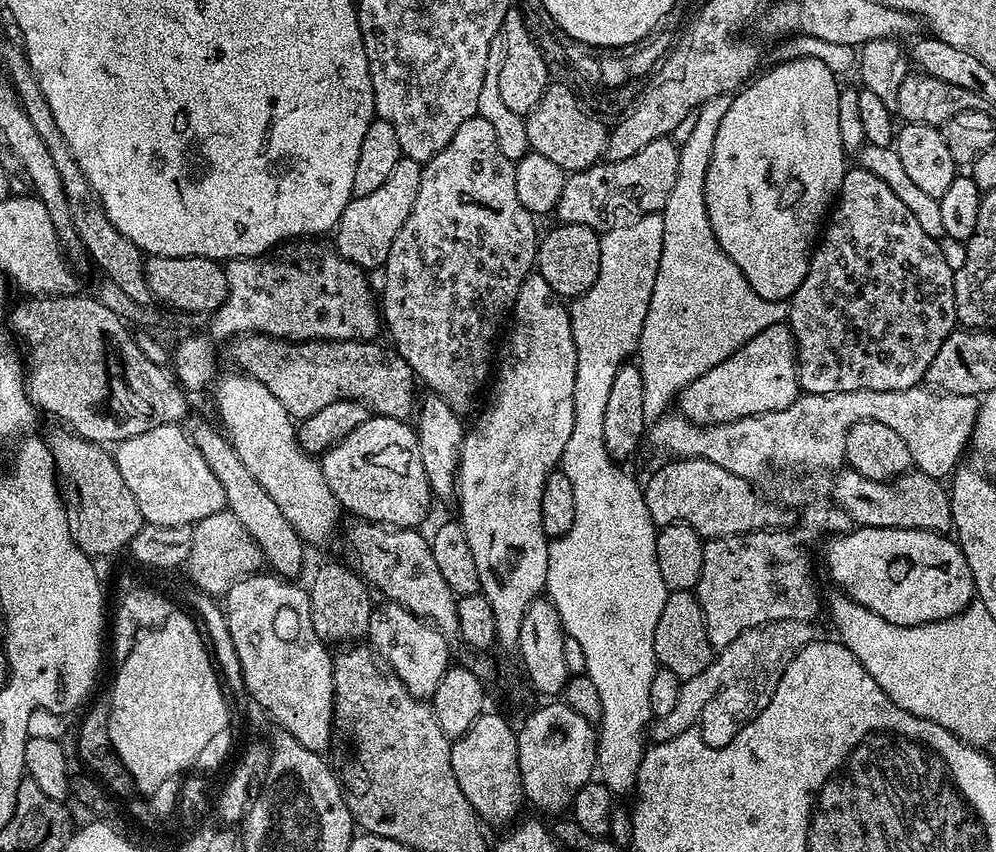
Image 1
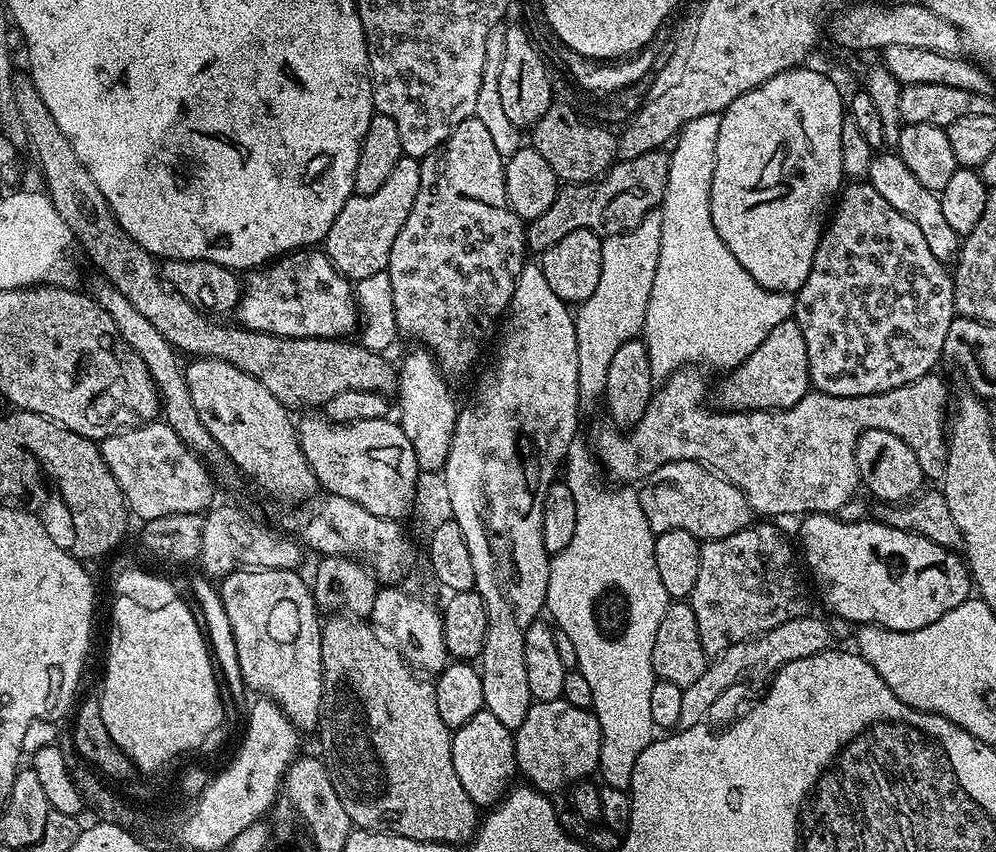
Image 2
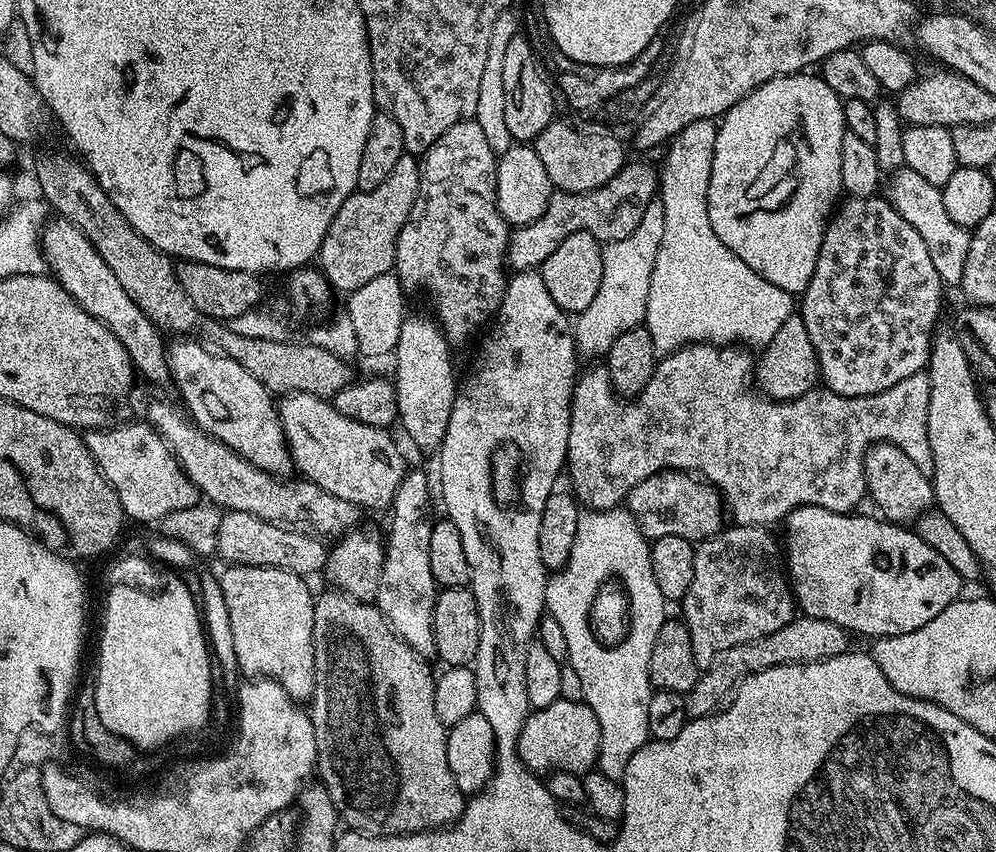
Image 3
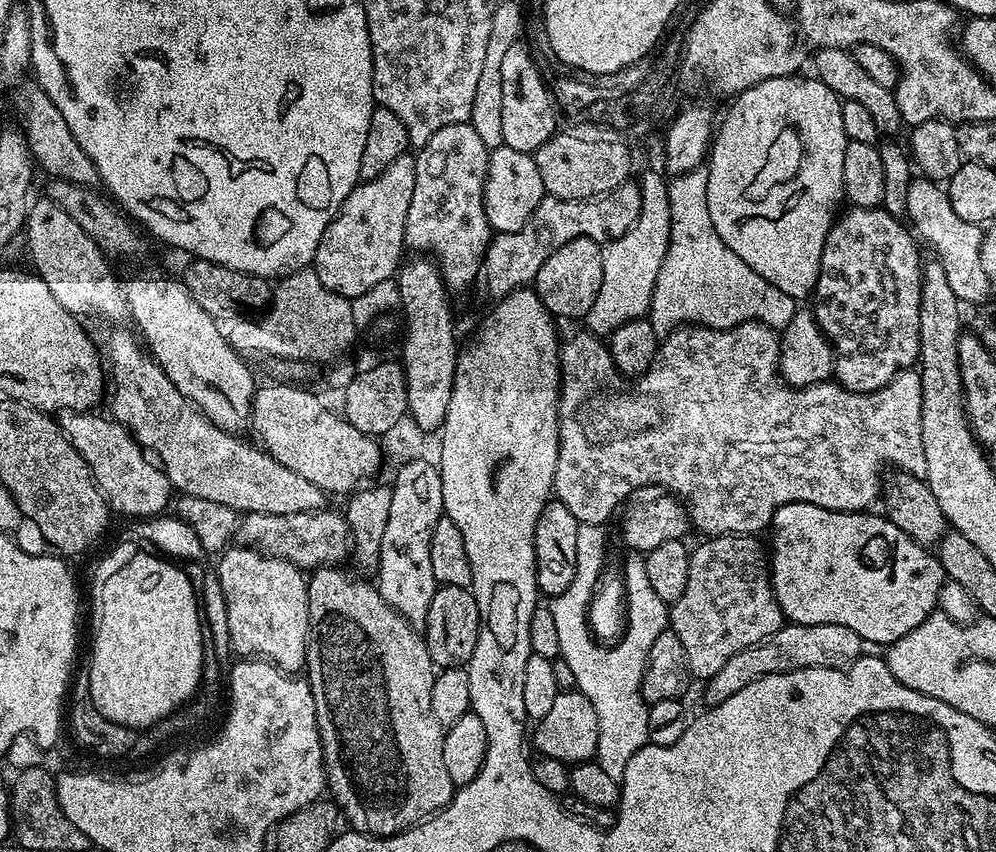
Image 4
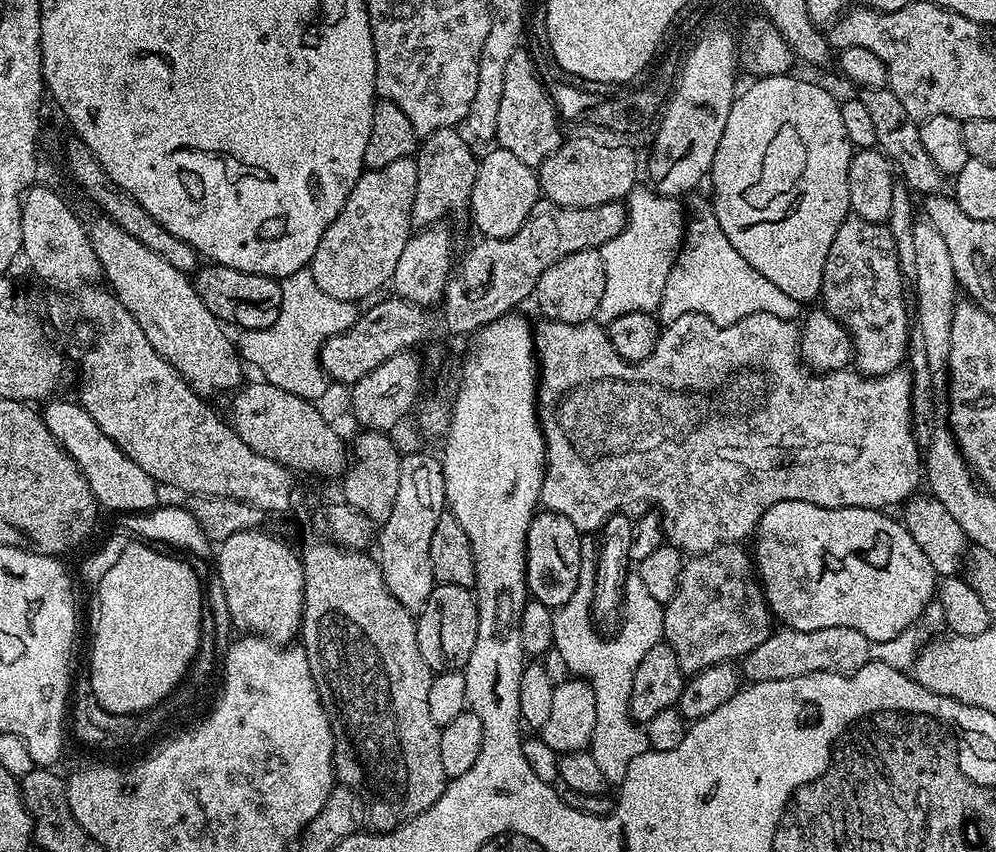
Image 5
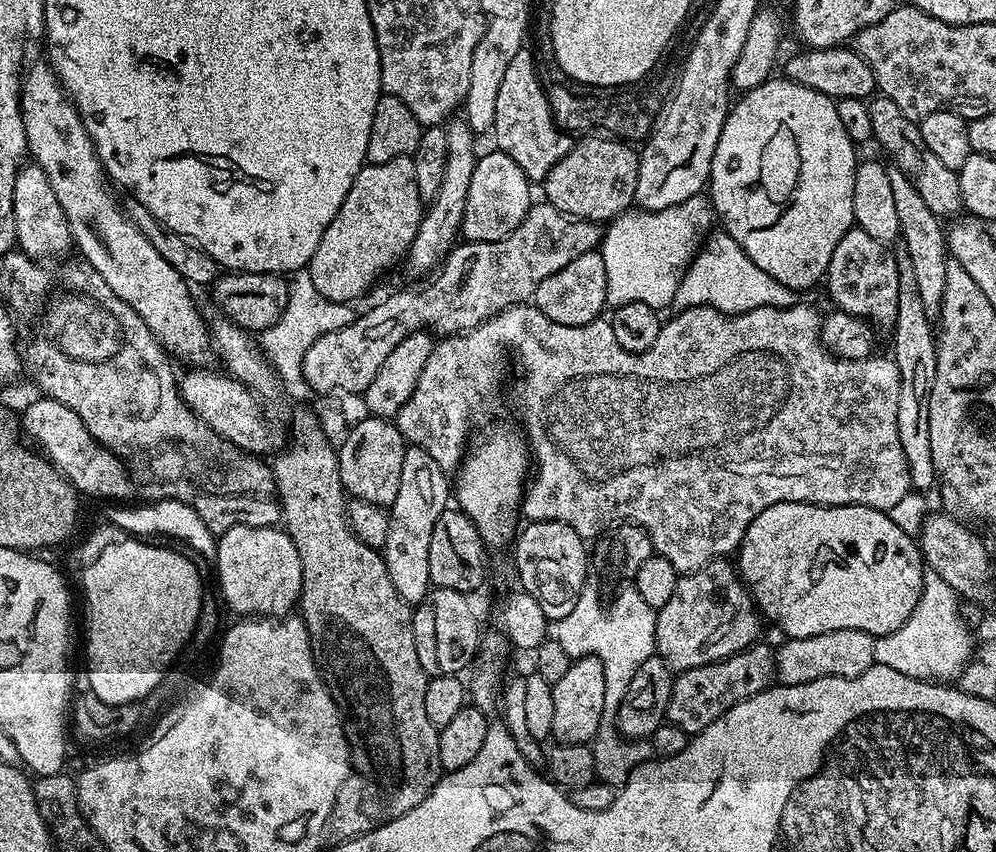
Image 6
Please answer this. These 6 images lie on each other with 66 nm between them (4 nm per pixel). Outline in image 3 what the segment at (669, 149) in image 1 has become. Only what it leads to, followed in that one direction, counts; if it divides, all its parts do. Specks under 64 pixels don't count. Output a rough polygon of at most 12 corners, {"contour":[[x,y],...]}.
{"contour":[[625,163],[589,192],[553,191],[509,235],[507,267],[539,269],[562,238],[626,238],[657,169]]}

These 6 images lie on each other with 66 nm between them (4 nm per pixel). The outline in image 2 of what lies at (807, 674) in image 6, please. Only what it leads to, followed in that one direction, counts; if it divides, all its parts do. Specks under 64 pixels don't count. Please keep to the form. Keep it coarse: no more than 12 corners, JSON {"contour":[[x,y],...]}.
{"contour":[[805,614],[738,642],[684,689],[679,727],[751,668],[779,670],[825,651],[828,628]]}

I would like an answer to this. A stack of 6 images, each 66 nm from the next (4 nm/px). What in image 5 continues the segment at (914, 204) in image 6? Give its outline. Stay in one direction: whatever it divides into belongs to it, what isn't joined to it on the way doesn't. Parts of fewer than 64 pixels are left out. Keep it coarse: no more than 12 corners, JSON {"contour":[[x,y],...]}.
{"contour":[[926,218],[913,228],[914,326],[945,387],[958,285]]}

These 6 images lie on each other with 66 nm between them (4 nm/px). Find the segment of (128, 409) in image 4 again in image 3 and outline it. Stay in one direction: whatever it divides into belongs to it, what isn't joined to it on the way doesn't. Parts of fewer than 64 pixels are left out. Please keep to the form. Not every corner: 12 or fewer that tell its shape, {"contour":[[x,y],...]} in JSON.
{"contour":[[154,401],[146,420],[205,501],[339,538],[354,502],[258,470]]}

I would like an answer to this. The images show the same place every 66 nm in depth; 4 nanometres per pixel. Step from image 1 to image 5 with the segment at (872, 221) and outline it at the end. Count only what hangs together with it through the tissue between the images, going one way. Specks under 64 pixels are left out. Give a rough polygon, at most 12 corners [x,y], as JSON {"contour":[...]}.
{"contour":[[838,226],[819,299],[855,367],[905,363],[910,304],[888,227]]}

